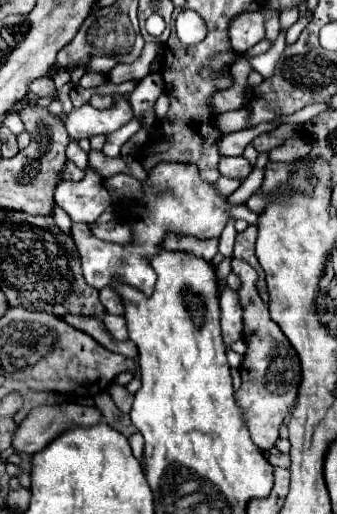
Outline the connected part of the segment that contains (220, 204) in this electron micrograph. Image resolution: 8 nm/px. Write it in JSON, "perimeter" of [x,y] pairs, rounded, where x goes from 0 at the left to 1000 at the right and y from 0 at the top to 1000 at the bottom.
{"perimeter":[[[481,315],[463,327],[439,335],[439,354],[427,362],[427,385],[398,397],[415,412],[415,424],[398,428],[392,451],[398,451],[398,475],[386,479],[350,479],[309,467],[285,467],[285,459],[267,451],[249,436],[214,440],[214,463],[226,471],[226,482],[237,490],[249,545],[273,560],[297,564],[332,549],[332,541],[356,541],[356,549],[386,553],[427,572],[451,572],[463,533],[433,510],[445,498],[469,494],[469,475],[481,471],[487,455],[499,447],[528,455],[558,455],[582,463],[650,463],[665,447],[671,428],[718,424],[736,436],[766,432],[766,416],[748,412],[736,401],[682,401],[665,381],[635,374],[635,358],[599,354],[588,346],[588,327],[528,315]]]}

